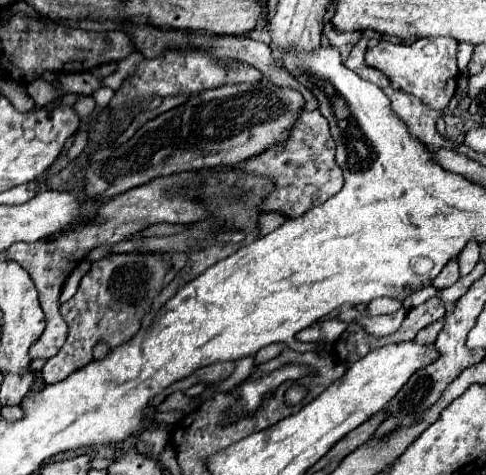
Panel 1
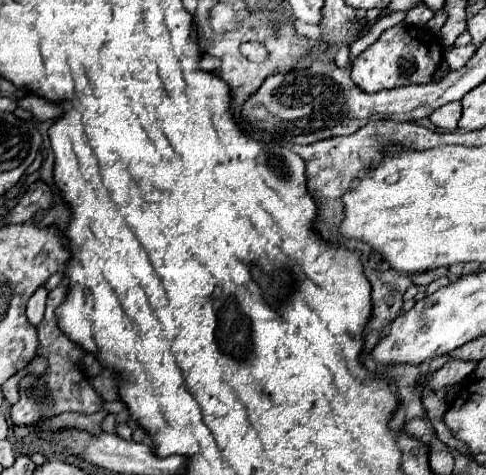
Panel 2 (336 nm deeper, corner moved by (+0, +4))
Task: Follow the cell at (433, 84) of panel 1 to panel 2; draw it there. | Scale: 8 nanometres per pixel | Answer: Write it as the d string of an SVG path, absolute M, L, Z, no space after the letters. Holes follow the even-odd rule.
M398 23L386 29L376 43L352 61L352 81L366 93L378 93L382 89L394 89L410 83L430 83L442 63L442 53L442 41L436 35Z

